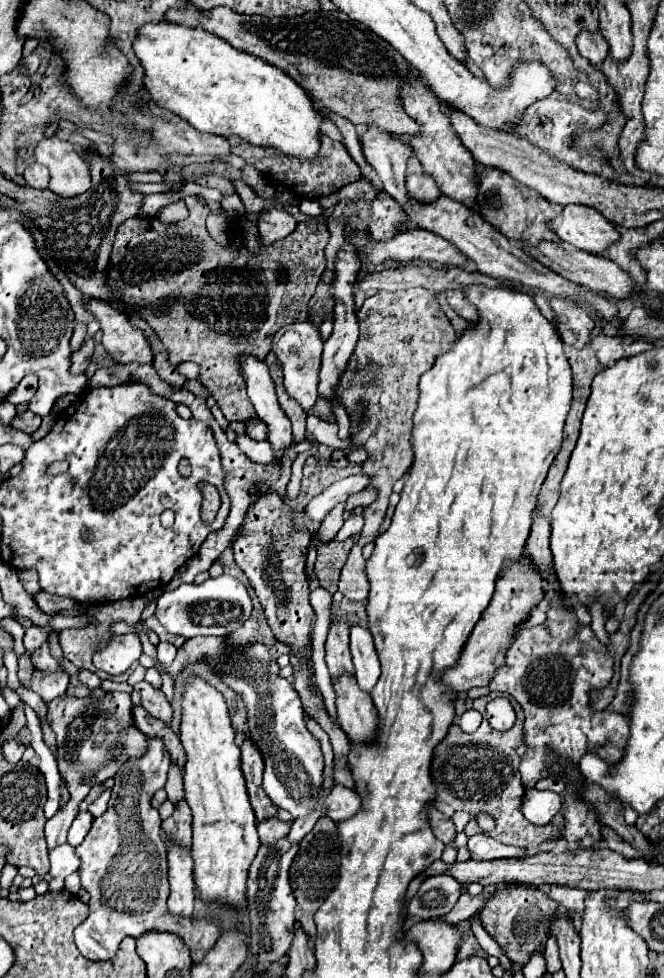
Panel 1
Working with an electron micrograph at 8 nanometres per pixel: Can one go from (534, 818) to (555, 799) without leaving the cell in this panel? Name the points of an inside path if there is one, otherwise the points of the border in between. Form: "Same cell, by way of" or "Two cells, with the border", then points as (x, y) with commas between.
Same cell, by way of (542, 804)

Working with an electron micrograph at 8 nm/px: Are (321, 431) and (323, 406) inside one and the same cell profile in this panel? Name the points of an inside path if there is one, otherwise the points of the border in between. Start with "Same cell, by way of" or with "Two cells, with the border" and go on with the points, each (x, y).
Two cells, with the border (307, 414), (316, 415), (316, 417), (319, 417), (320, 419), (323, 419), (327, 422), (336, 422)

